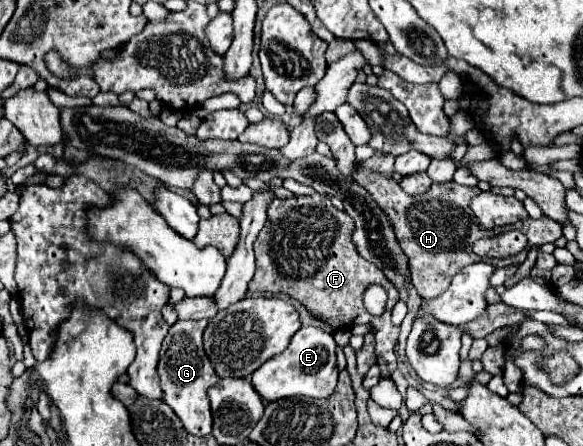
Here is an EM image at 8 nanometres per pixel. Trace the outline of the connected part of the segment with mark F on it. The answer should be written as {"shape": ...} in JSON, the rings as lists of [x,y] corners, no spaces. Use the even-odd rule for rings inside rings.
{"shape":[[[321,194],[295,196],[295,198],[287,198],[287,200],[275,198],[269,204],[267,216],[269,216],[267,224],[255,240],[257,270],[255,270],[255,276],[249,284],[249,292],[283,292],[291,298],[297,298],[299,302],[303,302],[307,306],[309,312],[319,316],[333,330],[339,330],[341,326],[355,326],[355,324],[373,322],[373,326],[377,328],[375,338],[373,338],[375,340],[375,358],[383,360],[389,374],[393,374],[397,368],[395,346],[397,346],[397,338],[399,338],[399,326],[391,324],[391,308],[395,306],[399,292],[393,288],[393,284],[387,280],[387,276],[383,276],[383,272],[379,268],[375,268],[369,260],[359,256],[355,242],[351,240],[351,228],[355,228],[355,222],[351,220],[351,216],[347,216],[347,212],[343,212],[343,210],[337,210],[329,202],[329,198],[321,196]],[[367,284],[381,284],[389,294],[387,308],[385,308],[381,318],[373,318],[361,302],[361,296],[363,296],[363,290],[367,288]]]}

